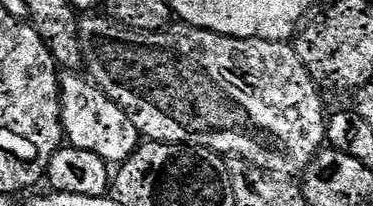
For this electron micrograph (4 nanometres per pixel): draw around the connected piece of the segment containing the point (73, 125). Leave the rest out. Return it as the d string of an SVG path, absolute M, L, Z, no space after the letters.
M69 71L60 78L61 82L61 127L63 137L70 146L93 152L99 159L114 163L125 163L137 149L139 134L135 123L127 119L123 107L119 107L92 81L80 72Z

